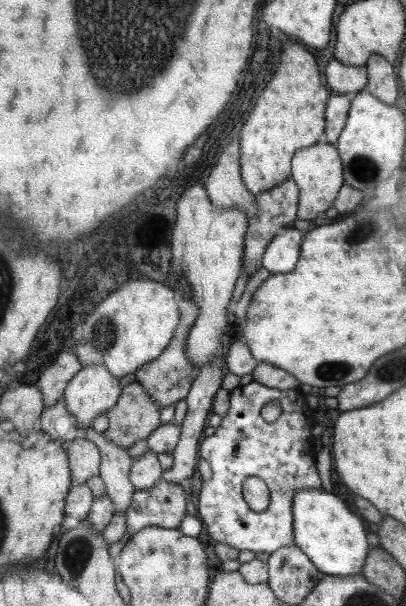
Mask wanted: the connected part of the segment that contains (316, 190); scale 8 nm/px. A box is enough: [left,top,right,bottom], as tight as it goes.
[292,140,345,220]

